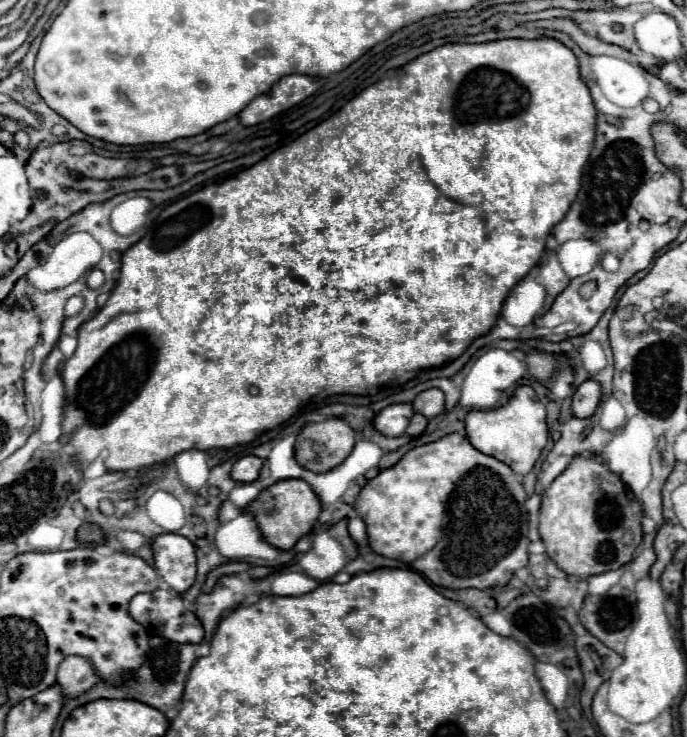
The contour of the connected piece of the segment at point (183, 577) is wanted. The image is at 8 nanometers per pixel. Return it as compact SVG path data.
M162 533L152 541L154 565L160 577L176 593L184 593L196 577L196 551L192 541L178 533Z

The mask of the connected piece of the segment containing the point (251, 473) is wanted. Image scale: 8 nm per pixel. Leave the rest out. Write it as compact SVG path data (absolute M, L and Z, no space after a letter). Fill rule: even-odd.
M246 455L234 463L230 477L238 483L252 483L258 479L260 469L262 469L262 459L254 455Z

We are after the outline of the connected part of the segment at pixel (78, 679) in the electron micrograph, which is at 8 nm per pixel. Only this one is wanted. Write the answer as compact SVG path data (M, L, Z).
M64 657L58 667L58 679L66 697L78 697L98 683L96 671L86 657Z

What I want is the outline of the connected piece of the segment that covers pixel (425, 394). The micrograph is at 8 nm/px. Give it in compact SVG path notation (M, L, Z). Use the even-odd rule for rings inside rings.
M426 389L416 395L412 405L416 413L432 419L444 411L444 393L440 389Z

